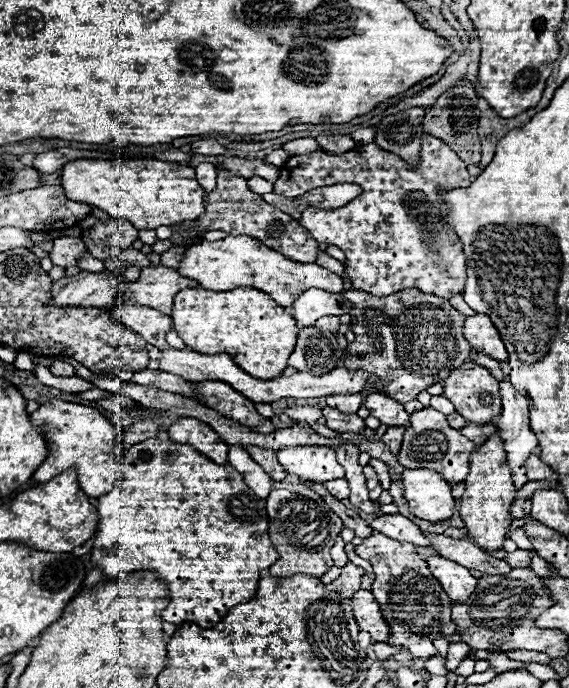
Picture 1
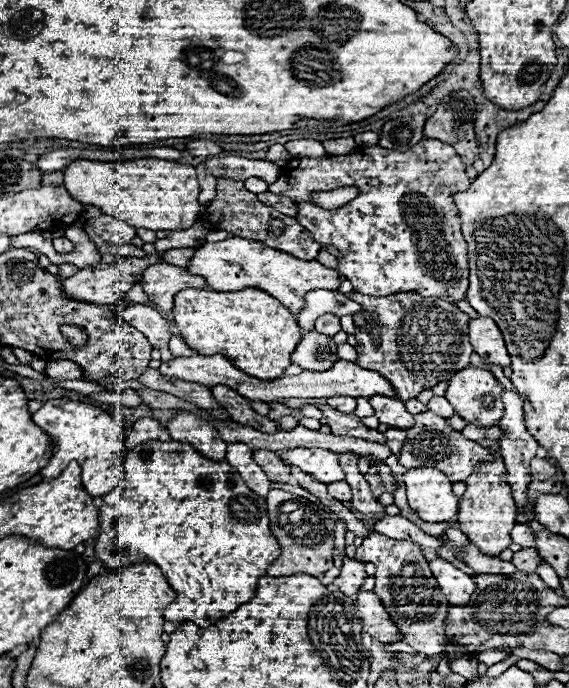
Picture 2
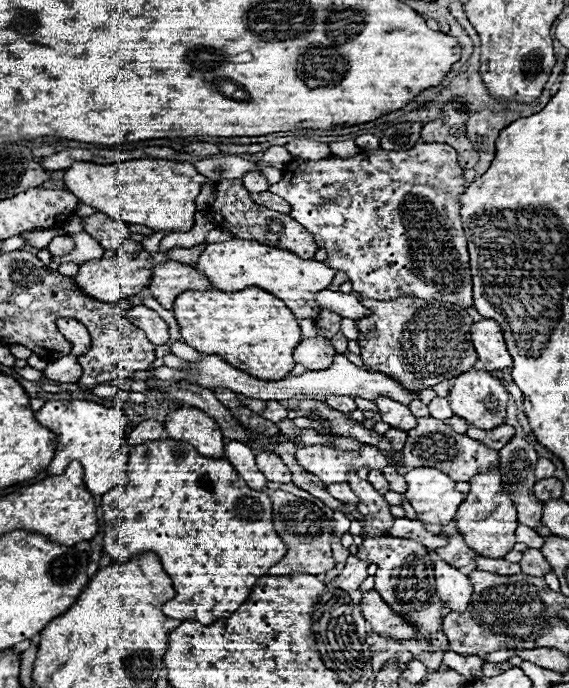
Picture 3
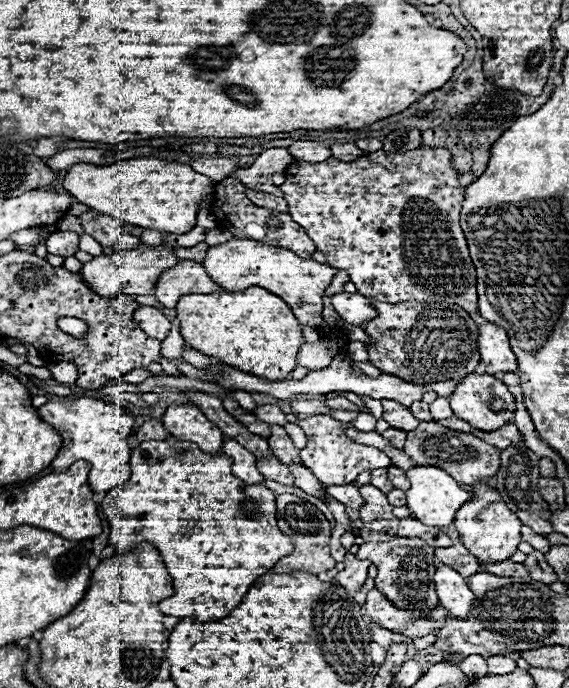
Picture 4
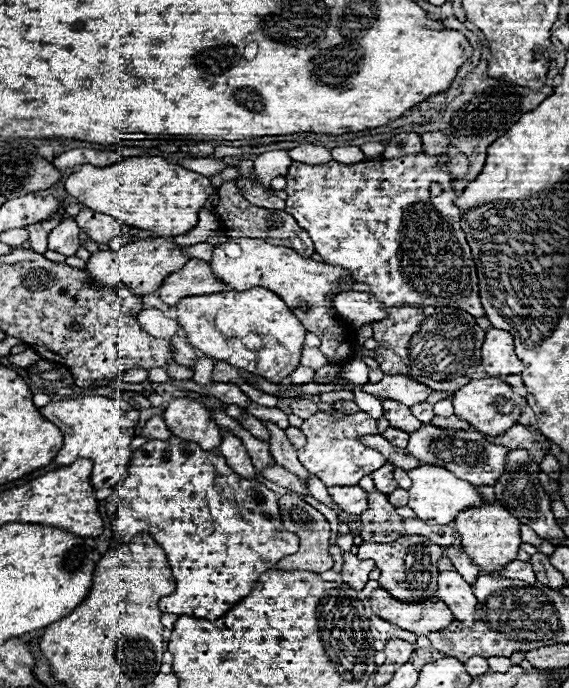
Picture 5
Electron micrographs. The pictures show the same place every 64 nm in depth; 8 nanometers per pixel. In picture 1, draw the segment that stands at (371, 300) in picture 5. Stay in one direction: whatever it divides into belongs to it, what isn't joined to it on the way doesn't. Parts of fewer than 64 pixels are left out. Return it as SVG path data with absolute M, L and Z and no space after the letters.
M310 288L298 296L292 316L300 326L314 326L314 322L322 316L342 316L354 308L342 294L332 294L320 288Z

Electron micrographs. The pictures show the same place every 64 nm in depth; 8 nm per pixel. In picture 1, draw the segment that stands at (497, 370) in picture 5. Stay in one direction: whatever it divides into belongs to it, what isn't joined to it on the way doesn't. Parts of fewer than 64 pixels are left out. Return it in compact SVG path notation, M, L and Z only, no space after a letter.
M486 314L468 316L464 322L464 336L476 352L482 352L498 362L508 362L508 352L504 348L504 342Z

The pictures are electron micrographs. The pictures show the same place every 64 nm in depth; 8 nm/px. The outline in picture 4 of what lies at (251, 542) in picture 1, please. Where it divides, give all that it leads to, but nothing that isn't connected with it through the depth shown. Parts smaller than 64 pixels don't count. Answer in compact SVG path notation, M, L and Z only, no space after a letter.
M146 440L142 442L140 446L136 446L132 450L132 456L130 456L130 478L122 484L122 486L116 486L114 490L110 490L102 502L102 510L104 514L108 516L110 524L112 524L112 534L110 534L110 544L114 544L116 548L116 554L122 554L122 552L128 552L128 548L134 548L136 544L140 544L142 540L148 540L152 542L164 562L166 562L166 568L170 572L170 576L174 578L174 588L176 588L176 594L162 600L160 602L160 610L168 616L176 616L176 618L194 618L194 620L202 620L202 622L212 622L212 620L220 620L224 616L228 616L232 612L232 608L236 608L246 592L252 588L254 580L262 574L266 574L282 556L288 556L290 552L294 552L294 542L284 534L280 532L278 528L278 520L276 520L276 496L272 490L268 490L266 486L262 484L246 484L242 480L238 480L232 472L230 472L230 458L224 456L224 454L204 454L194 442L176 442L174 446L170 446L166 440Z

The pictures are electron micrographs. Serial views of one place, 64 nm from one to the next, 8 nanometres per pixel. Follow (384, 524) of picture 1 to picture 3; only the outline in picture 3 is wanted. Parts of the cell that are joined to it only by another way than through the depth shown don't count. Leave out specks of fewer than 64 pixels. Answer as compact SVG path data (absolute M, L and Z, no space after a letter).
M396 518L394 526L388 530L390 536L398 536L398 538L410 538L410 540L418 540L422 544L426 544L426 548L436 550L448 544L448 538L444 536L436 536L432 532L428 532L422 522L418 520L410 520L410 518Z

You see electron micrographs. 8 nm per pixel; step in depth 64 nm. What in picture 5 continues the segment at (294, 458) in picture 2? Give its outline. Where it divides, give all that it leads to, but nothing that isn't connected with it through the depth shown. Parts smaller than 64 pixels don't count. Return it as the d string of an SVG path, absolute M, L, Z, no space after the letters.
M316 412L304 420L302 432L306 434L306 446L298 450L298 458L310 474L318 476L324 482L324 486L356 486L364 476L370 476L370 472L386 464L386 458L380 452L364 446L358 440L364 434L380 434L376 420L364 412L344 415L342 418L335 418L326 412Z

